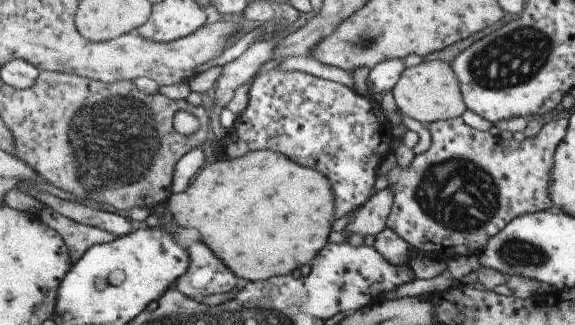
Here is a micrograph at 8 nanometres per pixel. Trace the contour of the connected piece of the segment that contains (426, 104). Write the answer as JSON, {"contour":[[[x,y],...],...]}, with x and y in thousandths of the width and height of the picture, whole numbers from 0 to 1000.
{"contour":[[[762,182],[706,209],[683,277],[683,302],[697,345],[736,385],[798,363],[814,335],[800,240],[786,197]]]}

